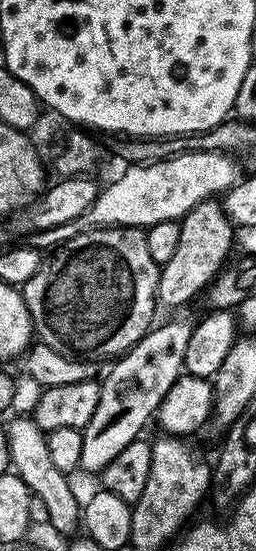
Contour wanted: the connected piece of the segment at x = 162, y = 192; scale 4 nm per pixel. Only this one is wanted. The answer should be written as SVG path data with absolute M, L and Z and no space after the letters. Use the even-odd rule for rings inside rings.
M186 150L184 154L174 154L172 158L164 158L158 162L146 162L144 164L133 164L121 174L109 187L102 189L97 195L97 199L91 204L91 208L81 218L71 220L59 228L41 230L38 234L28 235L28 245L42 252L52 251L61 245L62 242L71 240L76 234L81 234L87 229L98 226L136 226L138 228L148 228L155 224L161 224L163 220L172 222L184 218L187 212L191 212L201 202L216 199L224 195L238 182L236 157L222 154L219 150Z

